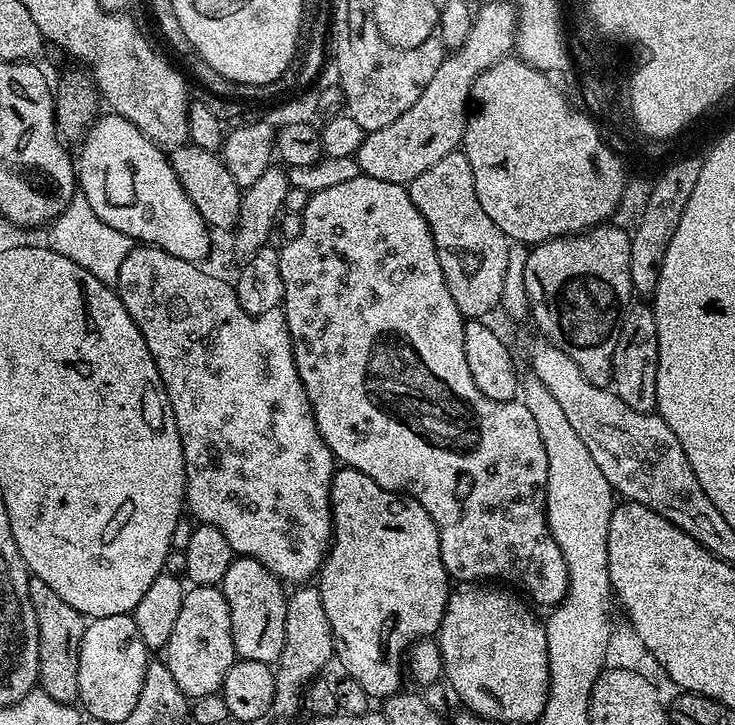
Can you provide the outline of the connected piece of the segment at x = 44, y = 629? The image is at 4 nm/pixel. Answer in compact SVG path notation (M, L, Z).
M29 575L30 606L34 606L34 618L38 618L38 654L40 655L39 687L56 703L69 704L80 695L78 690L78 658L82 650L82 634L86 618L70 602L58 598L51 586L42 578Z

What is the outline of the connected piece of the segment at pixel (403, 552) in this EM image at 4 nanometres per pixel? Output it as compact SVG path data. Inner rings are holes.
M341 467L332 478L332 543L324 567L318 573L318 587L322 594L322 606L326 606L326 618L330 618L334 656L337 661L341 660L344 663L344 668L348 671L345 673L351 679L356 680L362 686L362 690L366 690L369 698L376 698L376 696L383 698L401 691L403 684L400 683L403 682L404 676L406 680L406 657L413 644L435 637L439 633L450 591L450 577L442 562L440 539L438 530L434 526L434 518L430 518L430 514L426 514L424 507L414 497L405 496L402 492L386 490L382 486L378 486L378 482L374 482L374 478L353 468Z

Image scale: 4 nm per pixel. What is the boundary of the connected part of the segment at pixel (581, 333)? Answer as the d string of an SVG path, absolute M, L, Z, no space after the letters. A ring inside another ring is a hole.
M605 222L574 236L562 236L528 248L526 258L526 294L530 320L536 323L543 339L562 350L582 370L582 374L594 386L606 388L612 382L611 358L618 343L621 317L625 302L634 296L630 278L630 254L632 238L626 231L615 228L615 223Z

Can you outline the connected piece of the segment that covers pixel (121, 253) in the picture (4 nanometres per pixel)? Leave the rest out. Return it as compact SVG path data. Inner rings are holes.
M78 194L71 200L59 218L52 221L48 231L50 231L49 247L78 266L82 266L84 270L88 270L99 281L109 286L115 285L122 263L134 247L134 242L128 235L106 225L106 222L98 218L83 194Z

